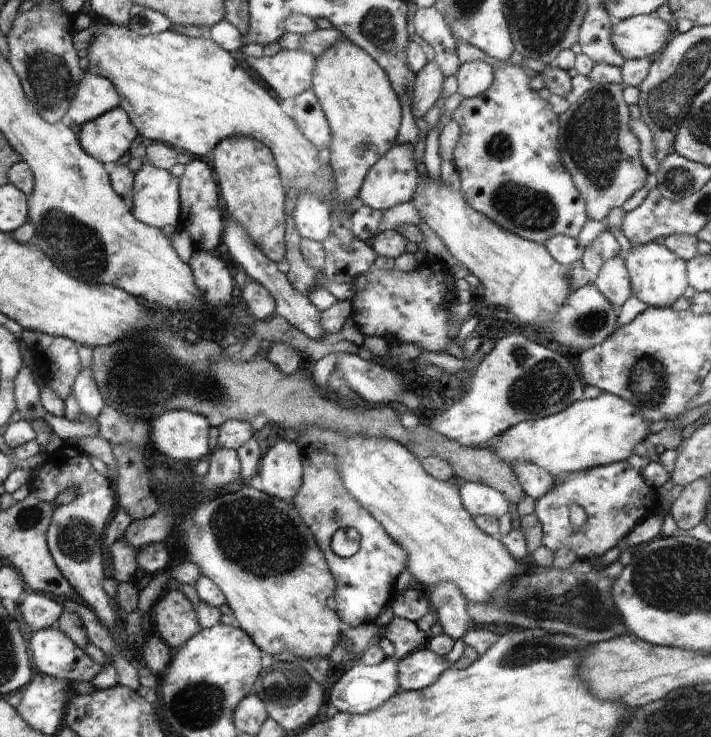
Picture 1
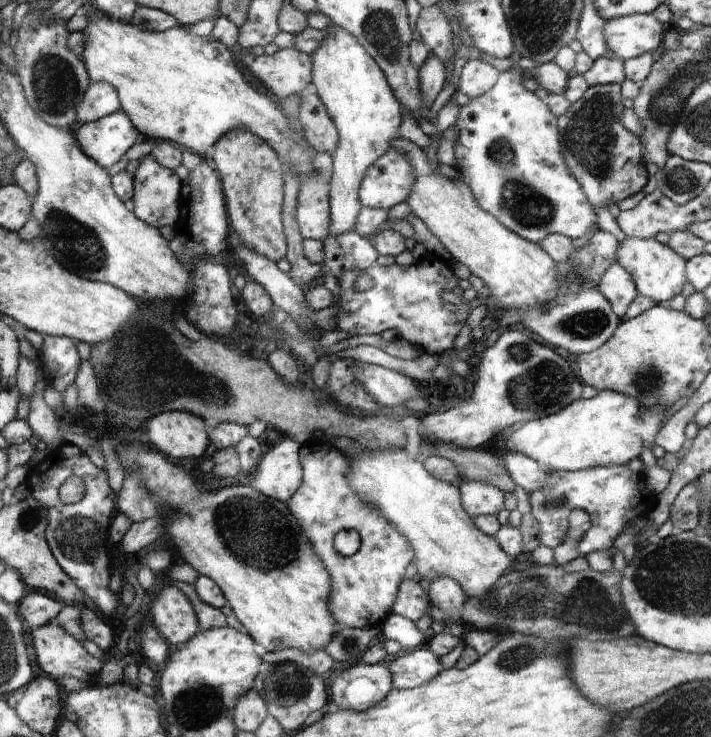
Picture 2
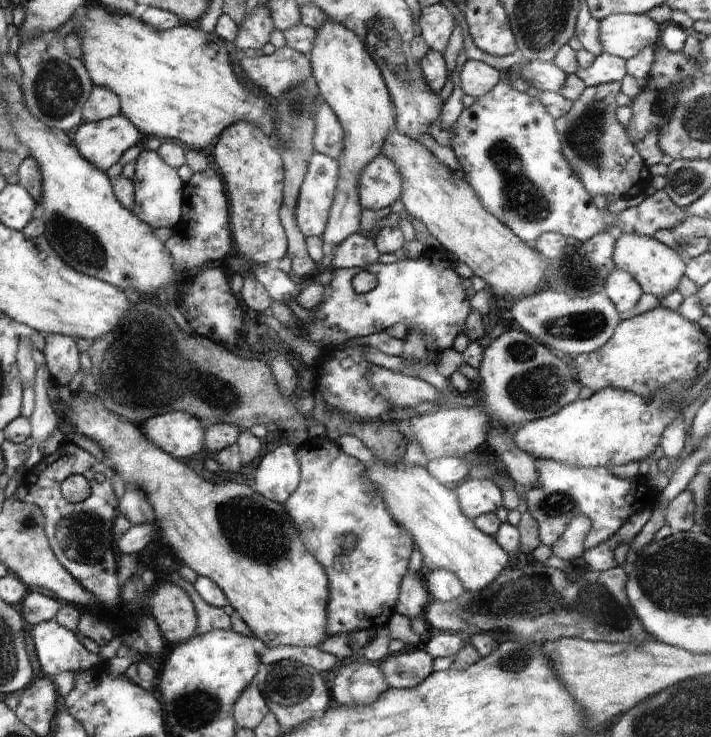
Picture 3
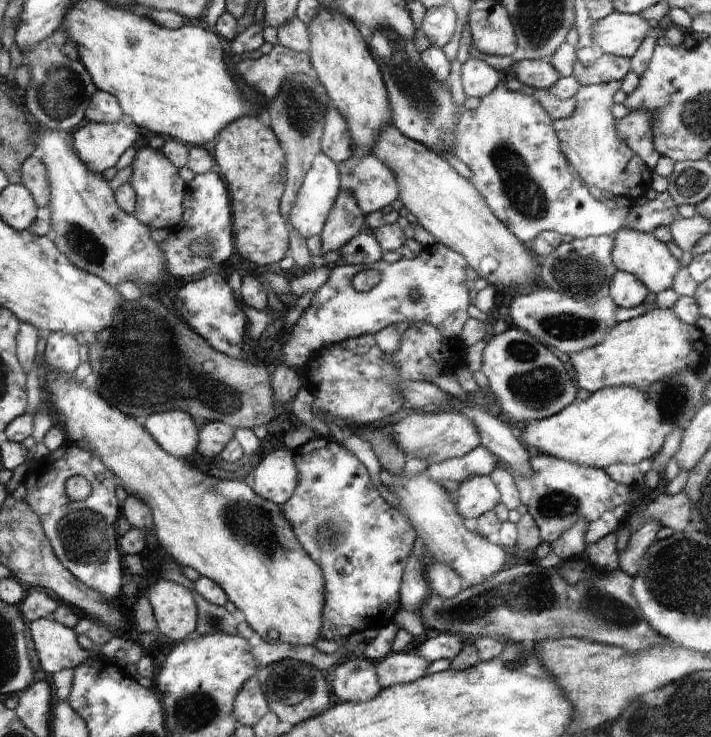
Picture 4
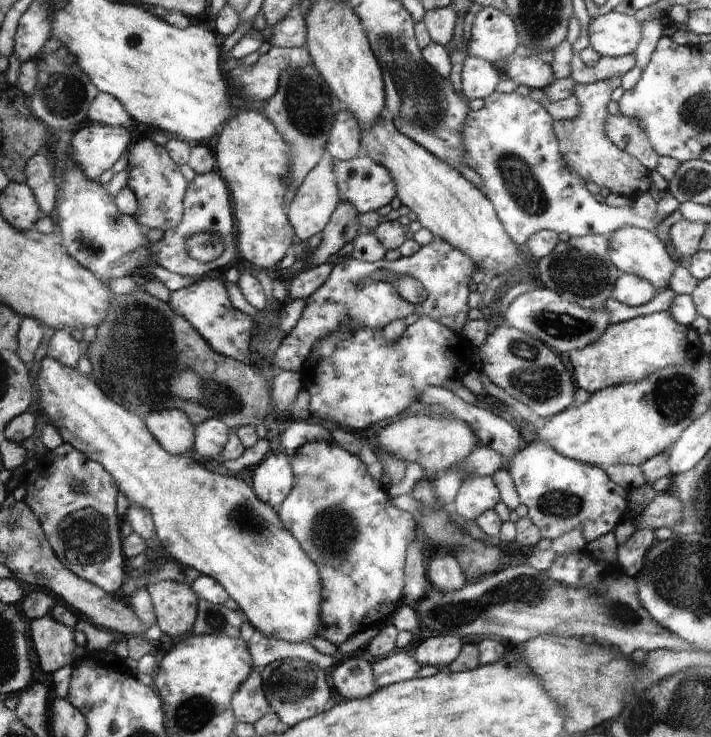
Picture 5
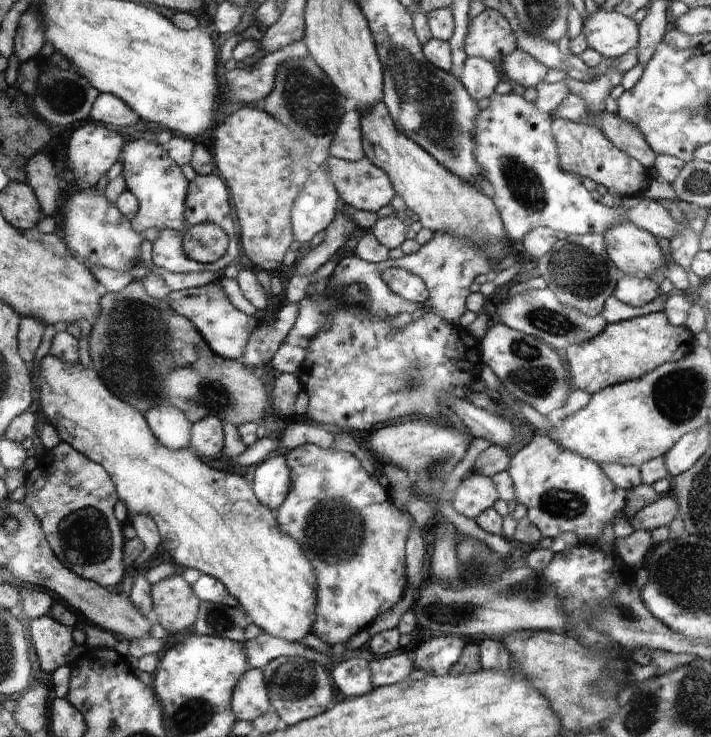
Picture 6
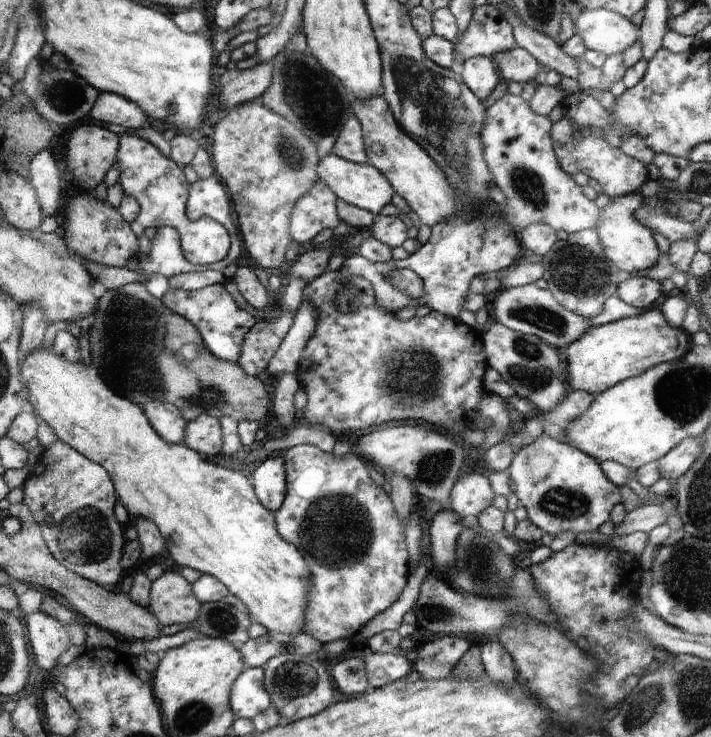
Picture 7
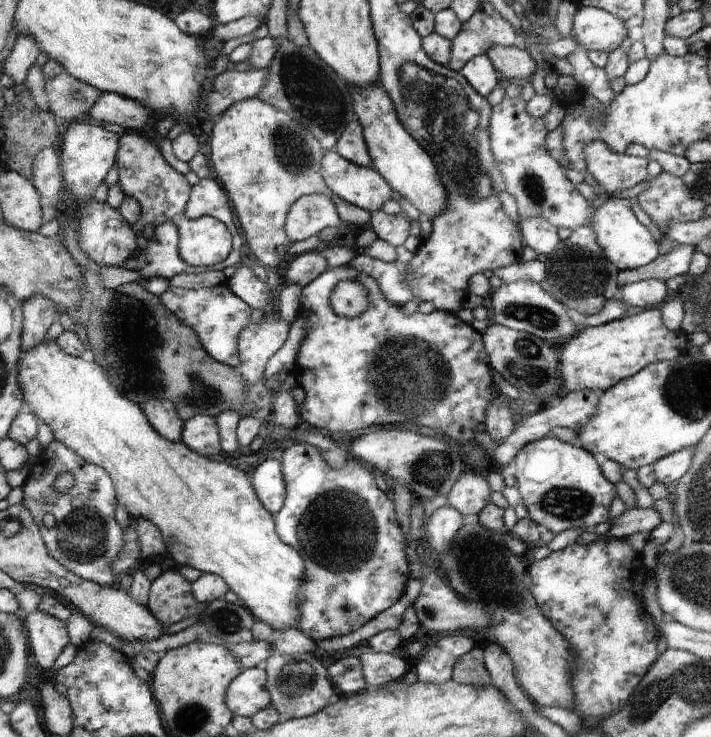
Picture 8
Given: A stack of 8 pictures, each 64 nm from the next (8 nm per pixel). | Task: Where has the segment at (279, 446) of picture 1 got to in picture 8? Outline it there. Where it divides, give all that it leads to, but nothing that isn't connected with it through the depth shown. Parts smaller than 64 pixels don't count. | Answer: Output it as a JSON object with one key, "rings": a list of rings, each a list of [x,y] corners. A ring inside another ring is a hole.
{"rings":[[[276,459],[262,462],[252,474],[252,486],[259,495],[260,502],[273,515],[278,513],[286,494],[282,462]]]}

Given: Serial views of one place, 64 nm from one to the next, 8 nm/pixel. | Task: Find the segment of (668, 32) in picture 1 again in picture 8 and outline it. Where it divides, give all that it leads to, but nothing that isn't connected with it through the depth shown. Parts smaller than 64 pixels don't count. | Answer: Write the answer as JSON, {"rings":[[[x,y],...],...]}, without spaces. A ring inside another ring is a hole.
{"rings":[[[582,6],[574,14],[571,36],[586,52],[612,52],[629,40],[625,20],[607,10]]]}

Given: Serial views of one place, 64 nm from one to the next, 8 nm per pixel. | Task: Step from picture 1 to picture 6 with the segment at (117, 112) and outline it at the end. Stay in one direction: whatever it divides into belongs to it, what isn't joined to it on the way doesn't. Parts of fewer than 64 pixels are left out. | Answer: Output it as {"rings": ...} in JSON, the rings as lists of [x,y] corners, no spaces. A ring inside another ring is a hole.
{"rings":[[[89,119],[74,128],[69,139],[69,150],[67,152],[69,166],[76,182],[84,187],[94,188],[98,180],[114,166],[114,163],[122,153],[126,139],[115,130],[105,128],[100,123],[94,124]]]}

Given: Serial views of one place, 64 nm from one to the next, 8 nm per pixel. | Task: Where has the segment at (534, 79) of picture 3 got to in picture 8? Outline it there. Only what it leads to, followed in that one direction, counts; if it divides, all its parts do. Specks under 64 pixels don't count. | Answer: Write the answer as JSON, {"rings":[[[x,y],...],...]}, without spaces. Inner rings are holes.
{"rings":[[[519,45],[514,47],[492,46],[488,49],[487,55],[489,59],[492,59],[496,70],[504,74],[506,81],[510,78],[528,78],[539,67],[527,49]]]}

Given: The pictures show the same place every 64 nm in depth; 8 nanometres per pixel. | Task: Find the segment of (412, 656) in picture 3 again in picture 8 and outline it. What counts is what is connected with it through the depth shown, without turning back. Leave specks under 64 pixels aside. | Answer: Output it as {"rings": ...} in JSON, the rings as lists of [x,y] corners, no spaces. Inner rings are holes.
{"rings":[[[372,650],[359,657],[362,660],[363,675],[369,690],[386,686],[392,680],[398,680],[406,672],[406,661],[393,653]]]}

